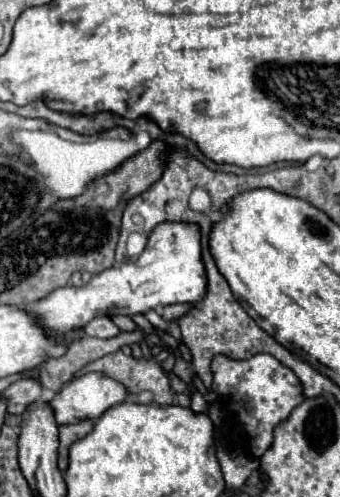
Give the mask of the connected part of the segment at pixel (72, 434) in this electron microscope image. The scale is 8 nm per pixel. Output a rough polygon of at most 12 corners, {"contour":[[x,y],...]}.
{"contour":[[93,421],[59,427],[59,469],[69,465],[69,447],[93,431]]}

